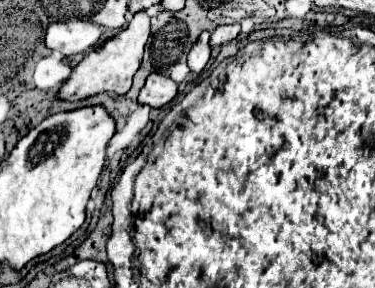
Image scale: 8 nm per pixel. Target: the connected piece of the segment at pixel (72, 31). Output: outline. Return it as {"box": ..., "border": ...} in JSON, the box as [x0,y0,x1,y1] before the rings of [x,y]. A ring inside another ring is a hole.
{"box":[46,19,102,57],"border":[[[72,19],[50,23],[46,29],[46,45],[52,51],[60,51],[64,57],[82,53],[98,43],[102,27],[90,23],[90,19]]]}

